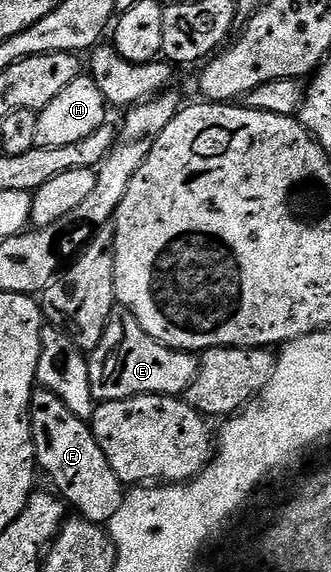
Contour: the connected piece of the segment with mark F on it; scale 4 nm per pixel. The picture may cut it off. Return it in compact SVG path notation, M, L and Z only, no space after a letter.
M36 387L31 393L31 437L35 443L35 458L38 467L42 471L44 468L48 478L55 483L54 491L74 511L76 508L79 511L76 513L82 519L100 526L110 525L113 514L117 514L117 510L121 510L125 485L117 478L117 474L113 474L113 466L109 466L105 454L101 454L101 446L97 446L97 438L93 438L90 423L77 418L77 414L73 414L73 410L69 410L69 406L65 406L65 402L61 402L61 398L57 398L57 394Z

